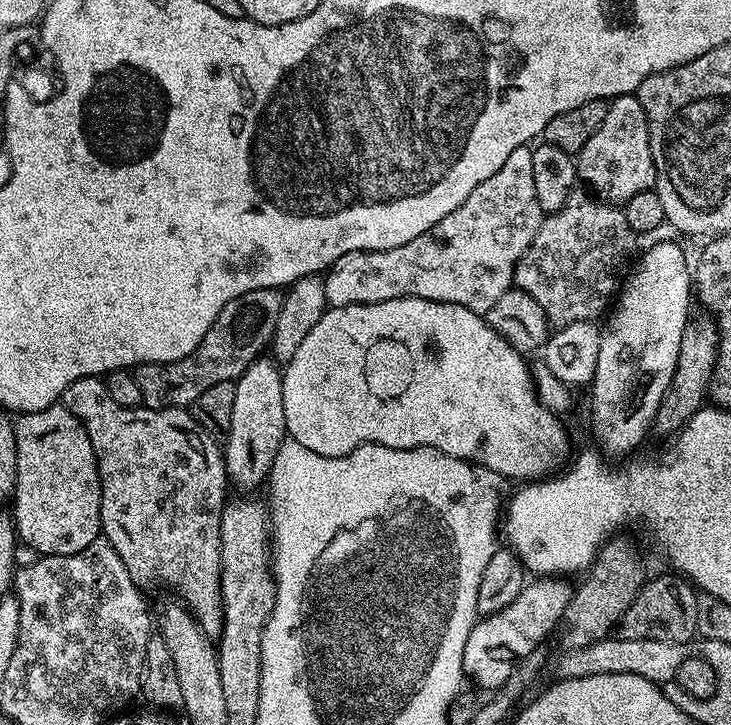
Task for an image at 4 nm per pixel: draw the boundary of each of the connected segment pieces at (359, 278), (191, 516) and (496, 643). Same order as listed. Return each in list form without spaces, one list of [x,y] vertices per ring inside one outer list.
[[[519,148],[510,154],[510,158],[506,158],[498,174],[486,178],[482,186],[474,186],[474,194],[470,194],[470,198],[466,198],[458,210],[446,214],[442,222],[430,226],[426,234],[418,234],[418,238],[406,242],[406,246],[394,246],[394,250],[358,250],[342,254],[342,258],[338,258],[338,262],[323,273],[326,298],[334,308],[351,304],[377,304],[390,298],[426,298],[466,306],[466,310],[471,312],[487,314],[490,306],[494,306],[494,302],[498,302],[498,298],[513,287],[516,264],[522,254],[526,254],[530,242],[534,242],[534,234],[538,234],[538,226],[545,215],[538,206],[538,194],[534,191],[532,148]]]
[[[83,376],[78,378],[78,382],[70,382],[70,386],[66,386],[64,391],[62,403],[70,410],[70,414],[74,414],[74,418],[78,418],[84,423],[84,429],[90,438],[90,446],[94,446],[96,465],[100,471],[100,530],[103,539],[107,540],[110,546],[114,546],[118,558],[122,558],[122,566],[126,566],[130,578],[138,586],[145,586],[144,584],[150,583],[151,580],[157,580],[158,583],[173,588],[181,596],[177,597],[188,609],[189,614],[198,622],[200,629],[210,638],[220,637],[224,625],[222,590],[220,589],[220,515],[224,513],[230,485],[224,469],[224,454],[217,437],[204,432],[202,426],[198,426],[198,422],[192,417],[191,411],[183,408],[146,408],[143,406],[127,408],[126,406],[118,406],[118,402],[114,402],[114,398],[110,398],[103,379],[98,376]]]
[[[536,578],[533,581],[533,584],[532,581],[525,583],[522,594],[518,594],[518,598],[514,598],[514,602],[510,602],[510,606],[477,619],[476,624],[470,630],[470,638],[466,638],[466,650],[462,650],[462,666],[465,677],[471,683],[473,680],[478,687],[488,688],[487,690],[500,688],[510,674],[513,674],[519,661],[543,645],[554,628],[561,627],[564,612],[568,609],[568,603],[572,601],[573,585],[568,585],[569,581],[564,578]]]

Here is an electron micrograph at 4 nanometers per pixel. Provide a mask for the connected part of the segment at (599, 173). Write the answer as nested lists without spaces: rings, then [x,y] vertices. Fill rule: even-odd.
[[[634,94],[614,96],[608,100],[606,118],[598,131],[591,136],[590,142],[575,153],[576,174],[584,180],[589,189],[599,199],[622,206],[634,194],[647,192],[655,185],[656,167],[650,154],[650,134],[646,114]]]

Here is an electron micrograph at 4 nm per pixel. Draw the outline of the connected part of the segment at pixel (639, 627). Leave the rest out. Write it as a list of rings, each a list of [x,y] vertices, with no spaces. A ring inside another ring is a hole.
[[[679,575],[649,579],[640,587],[640,593],[630,602],[630,610],[622,614],[618,625],[619,635],[626,638],[650,638],[654,642],[678,642],[688,644],[697,635],[697,593],[687,579]]]

